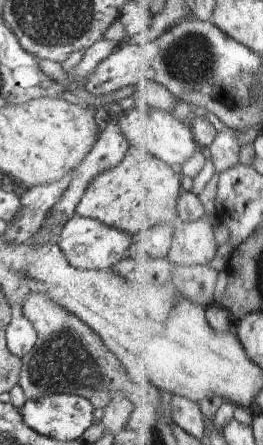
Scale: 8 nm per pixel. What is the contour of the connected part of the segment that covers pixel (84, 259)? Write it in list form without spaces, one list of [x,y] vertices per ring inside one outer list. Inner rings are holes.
[[[78,214],[72,216],[58,235],[57,245],[66,256],[72,267],[84,270],[110,270],[116,265],[116,260],[129,257],[131,235],[108,227],[94,218],[85,218]]]

